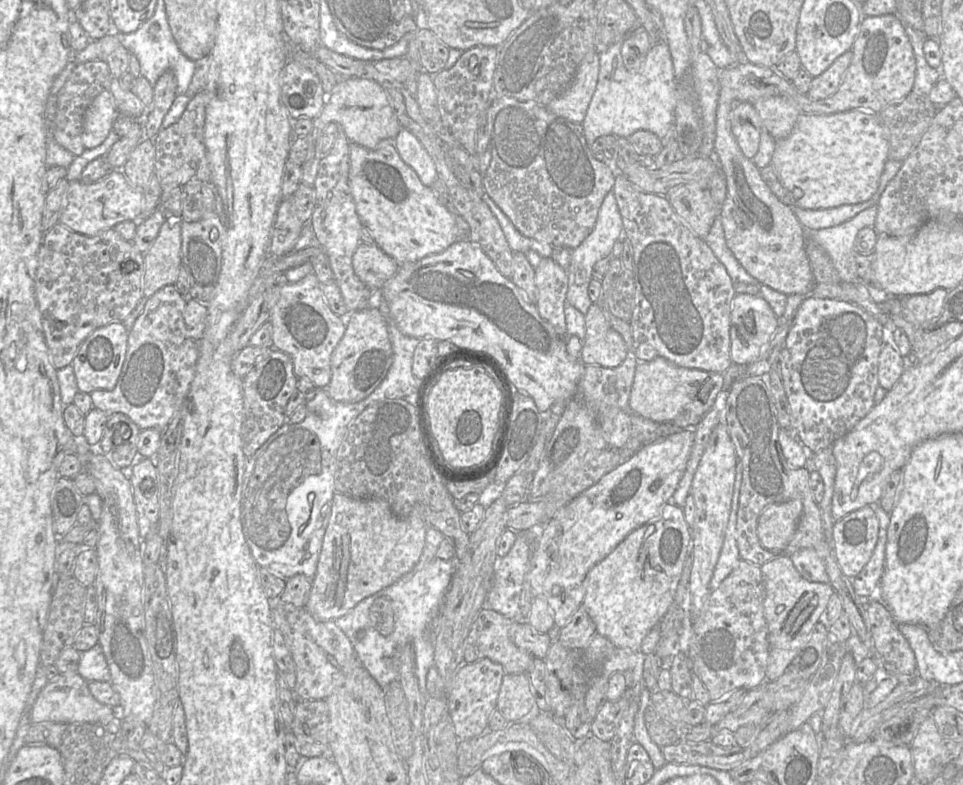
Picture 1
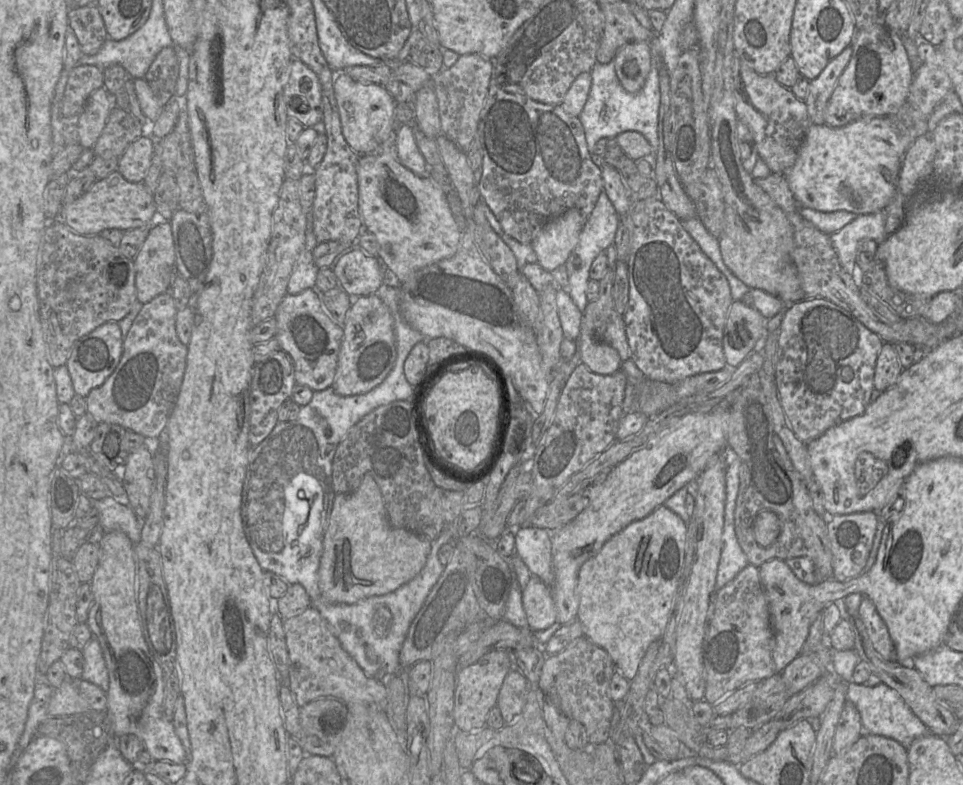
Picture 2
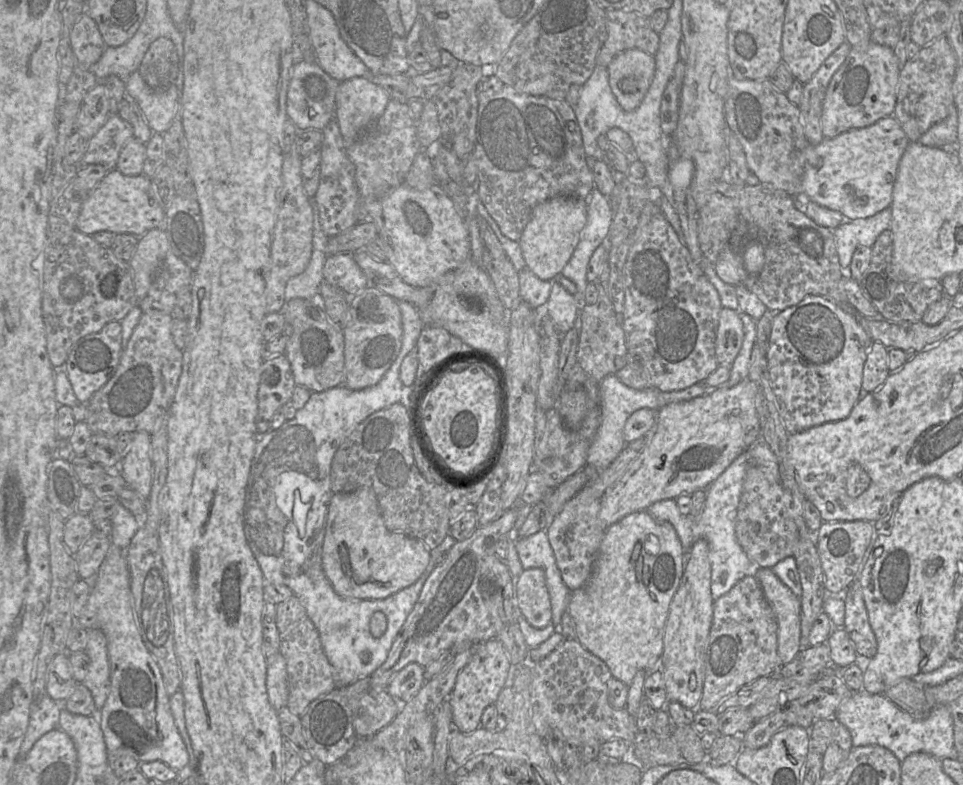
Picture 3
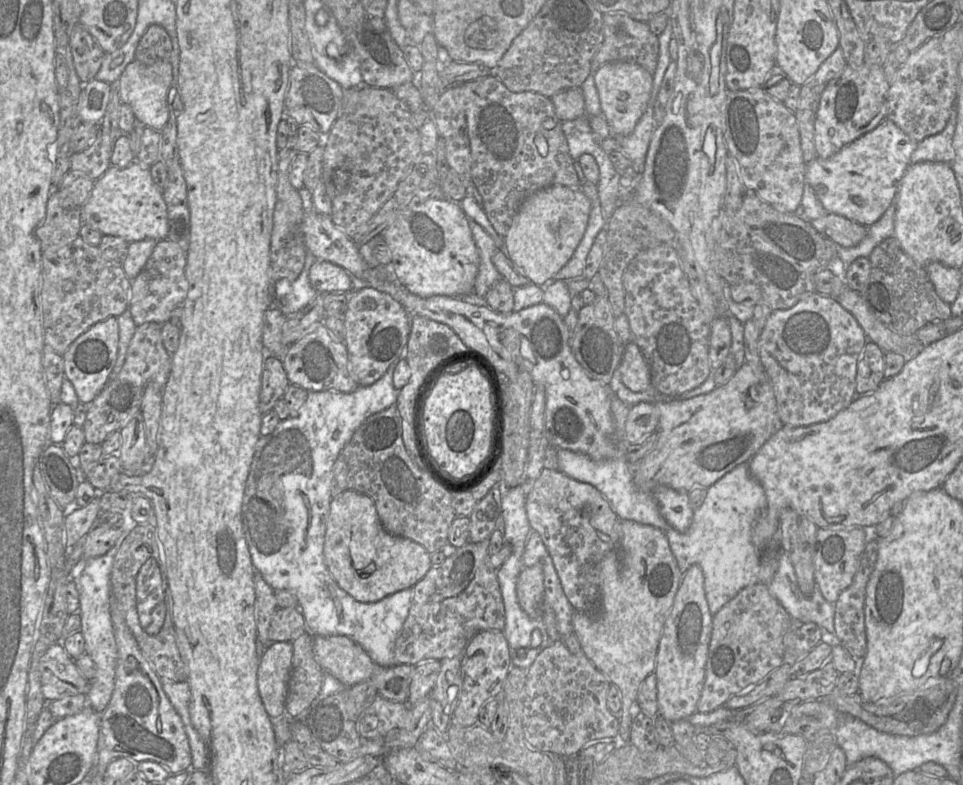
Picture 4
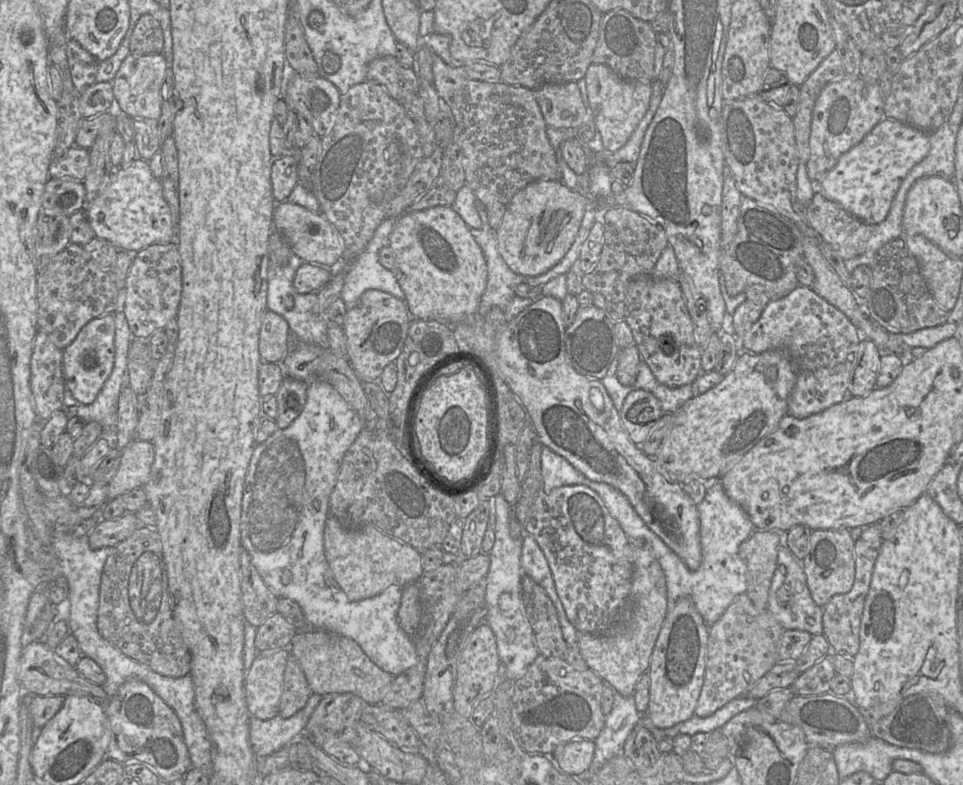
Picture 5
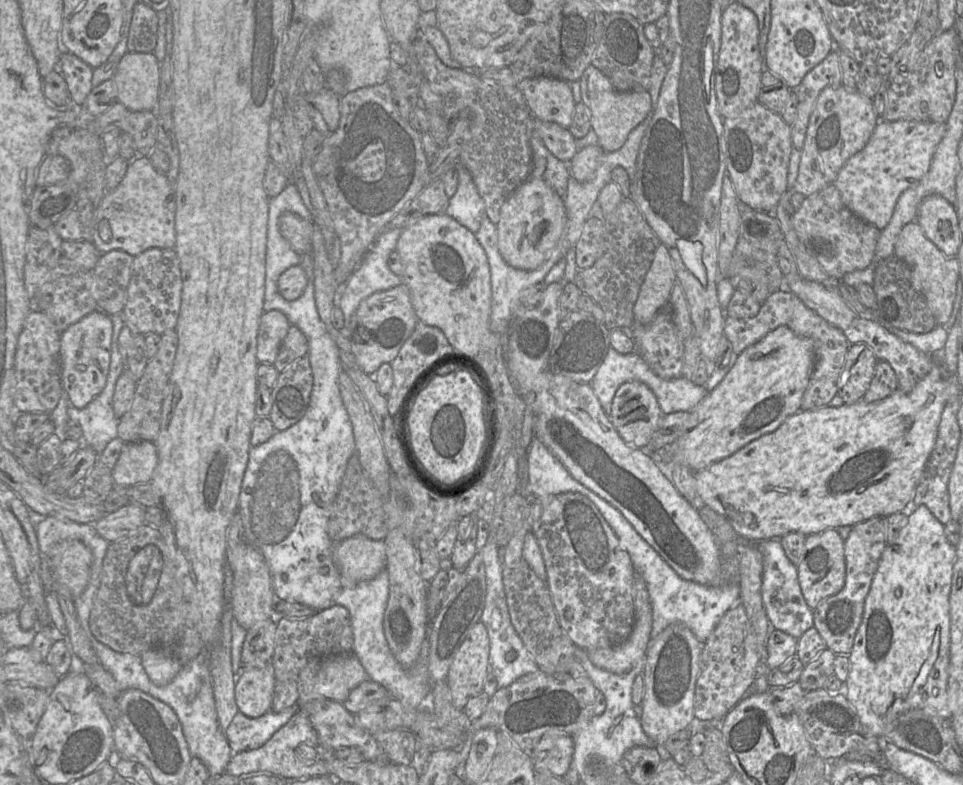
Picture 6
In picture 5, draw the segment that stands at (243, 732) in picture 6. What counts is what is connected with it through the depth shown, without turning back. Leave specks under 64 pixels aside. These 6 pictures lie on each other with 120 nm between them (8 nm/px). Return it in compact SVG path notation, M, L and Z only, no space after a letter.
M312 693L305 706L289 718L277 715L268 720L261 720L251 715L249 738L255 755L271 755L291 741L302 737L306 724L322 697Z

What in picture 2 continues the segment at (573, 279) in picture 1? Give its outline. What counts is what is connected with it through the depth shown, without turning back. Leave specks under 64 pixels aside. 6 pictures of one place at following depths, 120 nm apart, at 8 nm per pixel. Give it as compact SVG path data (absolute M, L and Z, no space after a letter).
M603 190L599 195L593 211L586 219L576 247L565 263L569 279L569 284L565 290L567 290L573 302L577 305L582 313L588 304L587 288L588 281L590 280L590 267L594 259L600 253L605 252L610 245L613 245L618 225L619 214L617 213L606 192Z

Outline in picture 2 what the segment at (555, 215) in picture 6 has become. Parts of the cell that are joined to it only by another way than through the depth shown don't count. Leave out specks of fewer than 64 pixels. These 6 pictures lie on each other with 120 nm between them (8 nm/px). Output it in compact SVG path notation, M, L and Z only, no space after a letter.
M569 209L549 221L530 243L537 256L537 263L552 272L565 264L576 247L586 218L577 209Z

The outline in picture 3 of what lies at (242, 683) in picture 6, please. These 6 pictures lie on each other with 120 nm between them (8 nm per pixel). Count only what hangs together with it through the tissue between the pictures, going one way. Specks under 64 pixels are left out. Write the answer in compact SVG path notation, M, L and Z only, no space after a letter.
M279 651L266 658L266 690L271 706L279 711L287 705L288 701L288 681L286 661Z

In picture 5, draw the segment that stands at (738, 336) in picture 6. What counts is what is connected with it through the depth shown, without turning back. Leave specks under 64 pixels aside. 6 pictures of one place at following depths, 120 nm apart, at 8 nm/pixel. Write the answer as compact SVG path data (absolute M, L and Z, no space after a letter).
M798 286L787 296L770 301L759 319L742 338L739 338L739 345L742 352L760 354L769 350L783 350L787 353L797 372L795 386L788 398L787 415L802 419L843 402L858 345L862 339L865 338L839 309L820 297L812 288Z

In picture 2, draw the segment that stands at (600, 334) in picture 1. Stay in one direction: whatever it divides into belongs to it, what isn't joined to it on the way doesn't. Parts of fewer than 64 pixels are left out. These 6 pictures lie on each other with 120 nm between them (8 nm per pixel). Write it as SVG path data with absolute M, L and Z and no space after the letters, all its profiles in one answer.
M582 315L579 335L581 362L593 373L612 375L621 370L622 361L618 352L608 344L598 340L584 322Z

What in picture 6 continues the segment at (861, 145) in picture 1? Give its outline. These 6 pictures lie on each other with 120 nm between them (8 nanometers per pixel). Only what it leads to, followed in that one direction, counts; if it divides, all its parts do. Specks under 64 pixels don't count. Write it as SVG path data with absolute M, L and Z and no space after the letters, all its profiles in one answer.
M881 119L865 147L848 159L833 183L844 204L858 217L883 230L899 196L928 172L945 130L946 123L941 122Z

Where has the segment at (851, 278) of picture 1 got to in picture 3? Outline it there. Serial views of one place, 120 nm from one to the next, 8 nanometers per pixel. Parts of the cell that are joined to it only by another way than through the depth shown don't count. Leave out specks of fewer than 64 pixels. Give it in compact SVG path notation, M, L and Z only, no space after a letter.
M889 206L868 218L845 220L833 230L839 264L842 269L849 269L856 248L872 247L878 236L890 228L891 216Z

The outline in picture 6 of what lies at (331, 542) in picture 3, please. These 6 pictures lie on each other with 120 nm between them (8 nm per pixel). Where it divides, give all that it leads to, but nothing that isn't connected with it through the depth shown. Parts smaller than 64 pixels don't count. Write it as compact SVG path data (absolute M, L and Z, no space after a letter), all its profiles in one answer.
M355 535L334 542L332 557L344 588L371 580L386 569L386 548L383 540L372 540Z

